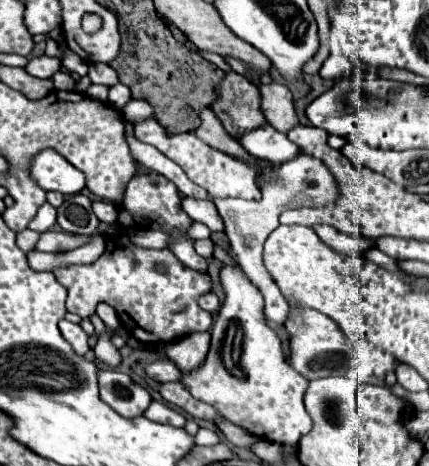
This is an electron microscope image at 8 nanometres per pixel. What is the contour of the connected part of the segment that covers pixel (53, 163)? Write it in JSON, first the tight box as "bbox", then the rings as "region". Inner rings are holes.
{"bbox":[32,149,86,195],"region":[[[52,149],[40,151],[32,159],[32,177],[44,191],[76,195],[86,187],[84,175]]]}

